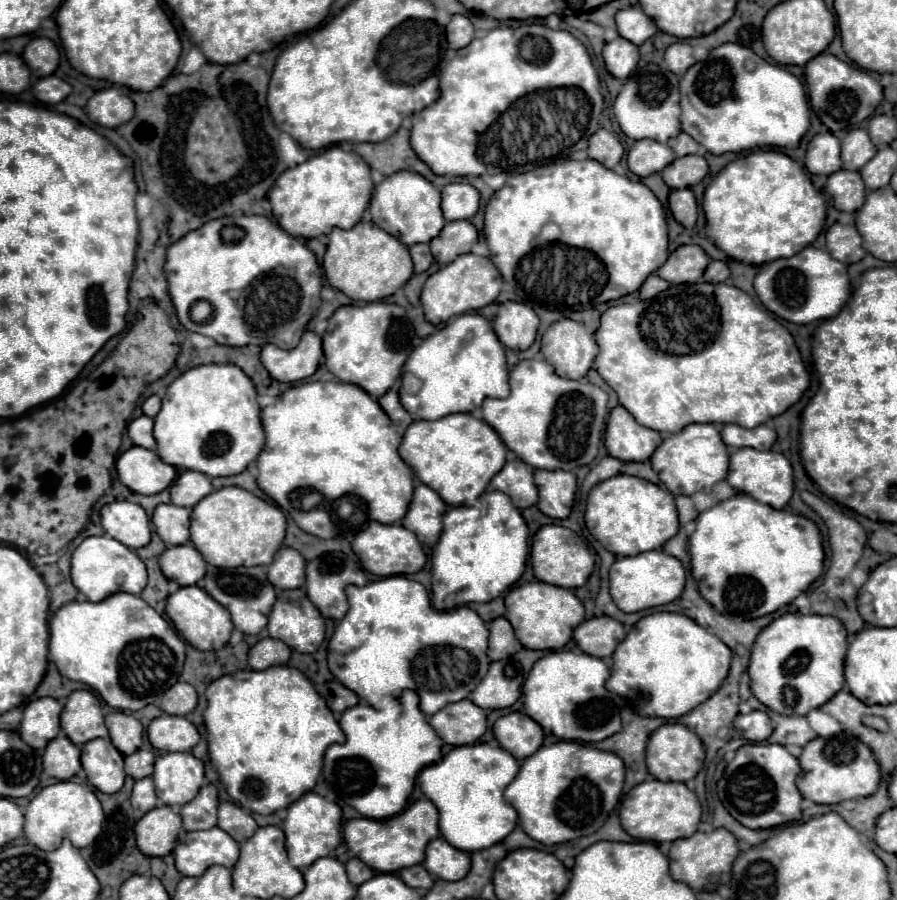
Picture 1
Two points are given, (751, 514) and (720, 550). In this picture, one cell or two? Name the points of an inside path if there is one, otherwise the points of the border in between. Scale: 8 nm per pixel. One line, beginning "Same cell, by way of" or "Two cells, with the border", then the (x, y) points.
Same cell, by way of (720, 543)

